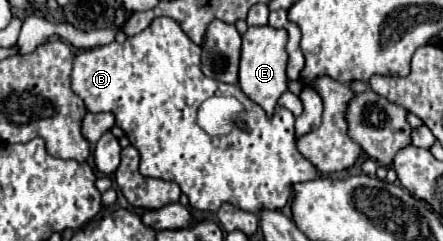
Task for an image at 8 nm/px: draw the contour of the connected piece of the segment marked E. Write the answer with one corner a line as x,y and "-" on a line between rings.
263,25
263,27
249,27
241,37
243,37
243,47
241,47
239,85
253,103
263,107
265,113
271,115
275,111
277,99
281,97
281,93
287,91
287,75
285,75
287,31
275,29
271,25

